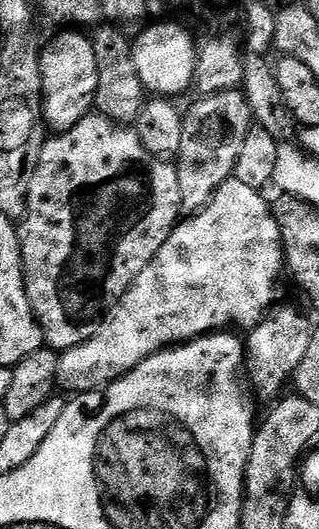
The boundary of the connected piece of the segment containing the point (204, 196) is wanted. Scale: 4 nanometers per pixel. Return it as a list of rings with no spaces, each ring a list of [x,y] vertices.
[[[243,91],[219,92],[213,96],[200,96],[197,104],[192,104],[183,113],[184,125],[182,126],[182,146],[175,161],[178,174],[178,190],[182,194],[180,203],[181,213],[195,214],[205,208],[212,201],[212,195],[218,191],[226,181],[233,179],[238,154],[246,142],[246,134],[254,126],[252,111],[248,105],[248,98]]]

